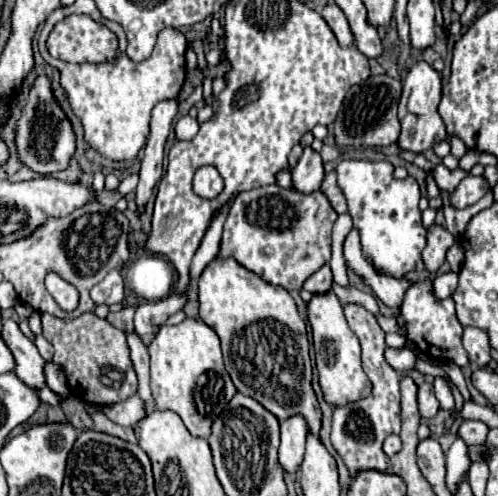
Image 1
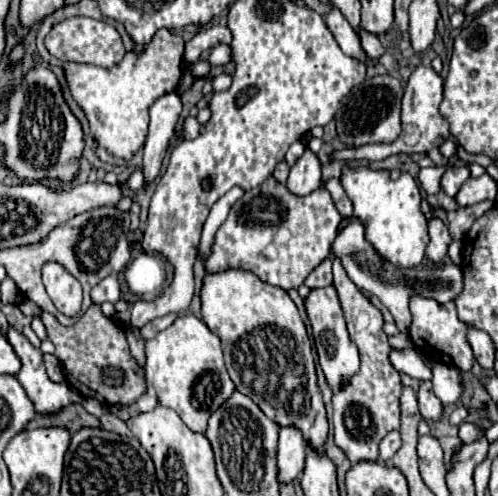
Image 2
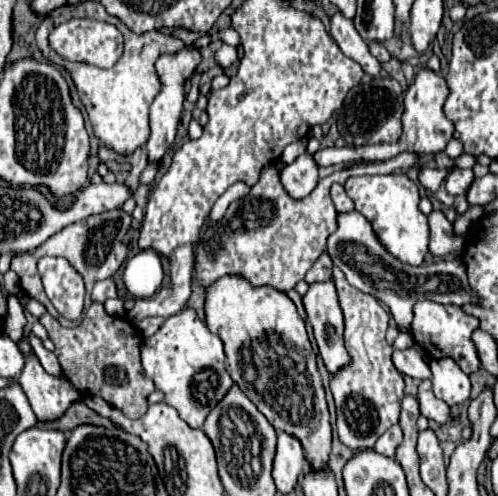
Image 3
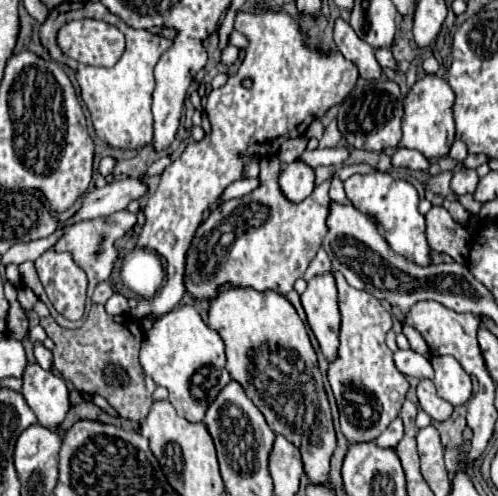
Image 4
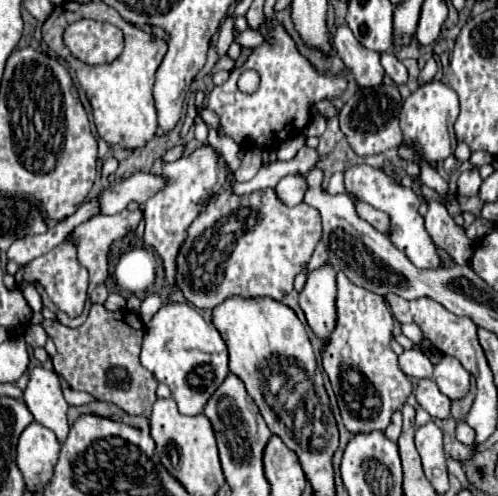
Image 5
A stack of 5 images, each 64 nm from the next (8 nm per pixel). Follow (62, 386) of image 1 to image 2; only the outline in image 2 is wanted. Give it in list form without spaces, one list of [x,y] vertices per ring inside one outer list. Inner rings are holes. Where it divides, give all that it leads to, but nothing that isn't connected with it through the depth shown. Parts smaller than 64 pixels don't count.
[[[44,354],[44,366],[46,366],[46,372],[50,376],[50,380],[54,382],[64,382],[64,372],[60,368],[60,362],[54,354]]]

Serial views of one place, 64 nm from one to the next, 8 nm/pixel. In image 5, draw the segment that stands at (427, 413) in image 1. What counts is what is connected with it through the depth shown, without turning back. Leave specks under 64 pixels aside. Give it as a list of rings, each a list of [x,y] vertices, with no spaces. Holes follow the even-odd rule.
[[[420,380],[416,388],[418,404],[434,418],[448,418],[450,414],[450,398],[440,392],[434,380]]]

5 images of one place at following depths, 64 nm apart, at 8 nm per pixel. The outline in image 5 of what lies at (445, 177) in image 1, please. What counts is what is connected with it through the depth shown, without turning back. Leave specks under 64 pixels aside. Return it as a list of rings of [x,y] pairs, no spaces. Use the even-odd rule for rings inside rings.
[[[478,168],[466,170],[458,178],[458,196],[468,196],[468,198],[476,196],[480,192],[480,186],[482,186],[482,178]]]

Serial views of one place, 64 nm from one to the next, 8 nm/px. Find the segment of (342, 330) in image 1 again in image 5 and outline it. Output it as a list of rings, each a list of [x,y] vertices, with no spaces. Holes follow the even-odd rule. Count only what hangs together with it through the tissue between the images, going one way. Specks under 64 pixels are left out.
[[[324,264],[308,272],[304,290],[300,292],[298,304],[306,314],[308,326],[320,340],[328,340],[336,324],[336,272],[330,264]]]

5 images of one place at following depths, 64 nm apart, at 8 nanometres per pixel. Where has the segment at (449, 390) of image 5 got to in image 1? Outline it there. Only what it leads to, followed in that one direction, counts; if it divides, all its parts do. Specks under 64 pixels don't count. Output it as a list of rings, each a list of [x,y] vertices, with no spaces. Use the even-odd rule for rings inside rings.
[[[436,376],[434,390],[436,390],[436,398],[438,398],[440,406],[446,408],[446,410],[454,410],[454,396],[448,381],[440,376]]]

